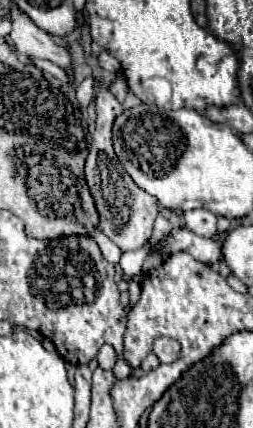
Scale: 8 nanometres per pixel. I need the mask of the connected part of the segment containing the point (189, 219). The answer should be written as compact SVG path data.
M192 209L182 215L184 225L200 237L214 237L216 235L216 215L208 209Z

